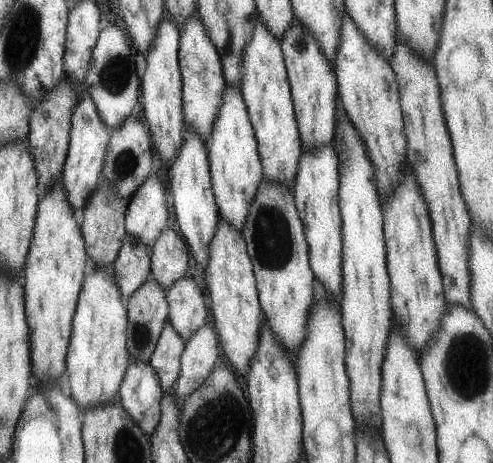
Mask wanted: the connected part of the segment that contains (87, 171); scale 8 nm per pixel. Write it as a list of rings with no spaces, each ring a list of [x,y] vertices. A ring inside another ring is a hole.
[[[88,94],[76,104],[69,120],[68,149],[63,168],[61,168],[60,181],[63,184],[63,190],[65,191],[65,196],[67,196],[69,206],[73,208],[73,212],[77,216],[80,216],[82,208],[99,182],[105,148],[109,142],[111,130],[97,116],[95,104],[93,104],[93,100],[89,98]]]

